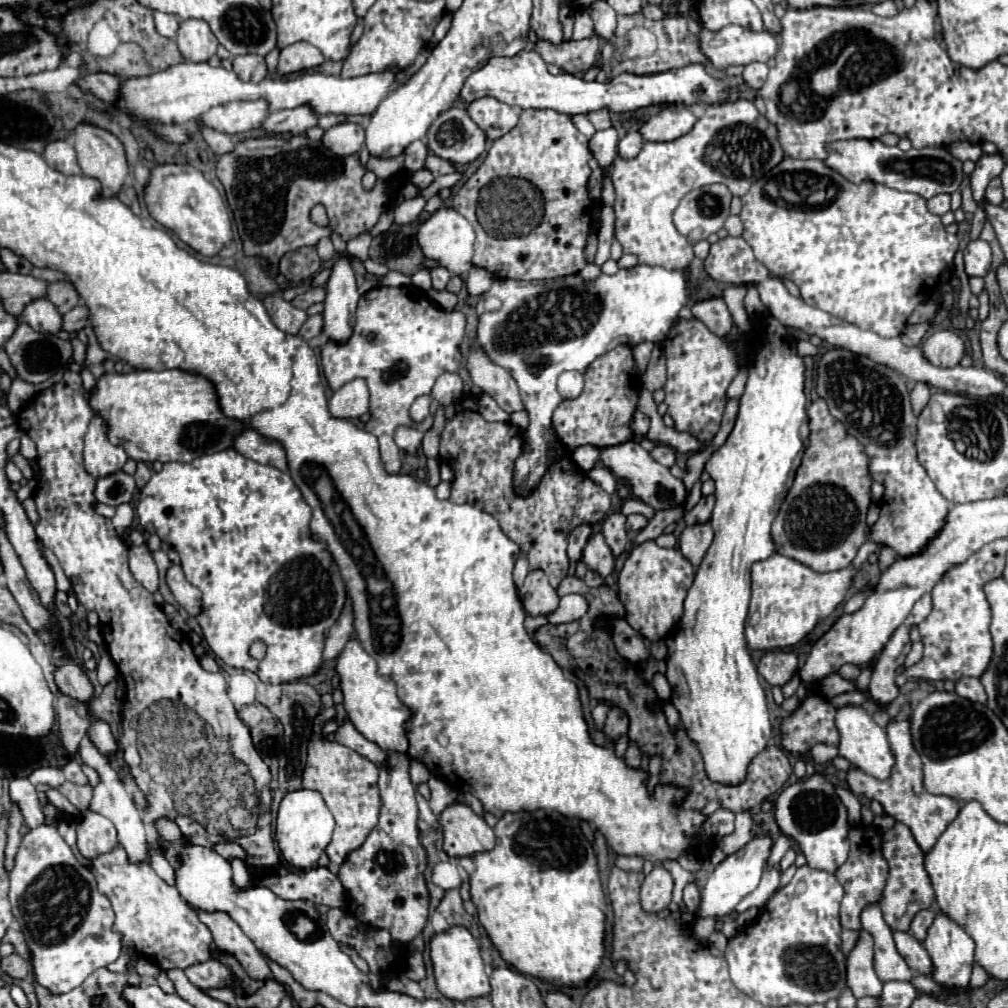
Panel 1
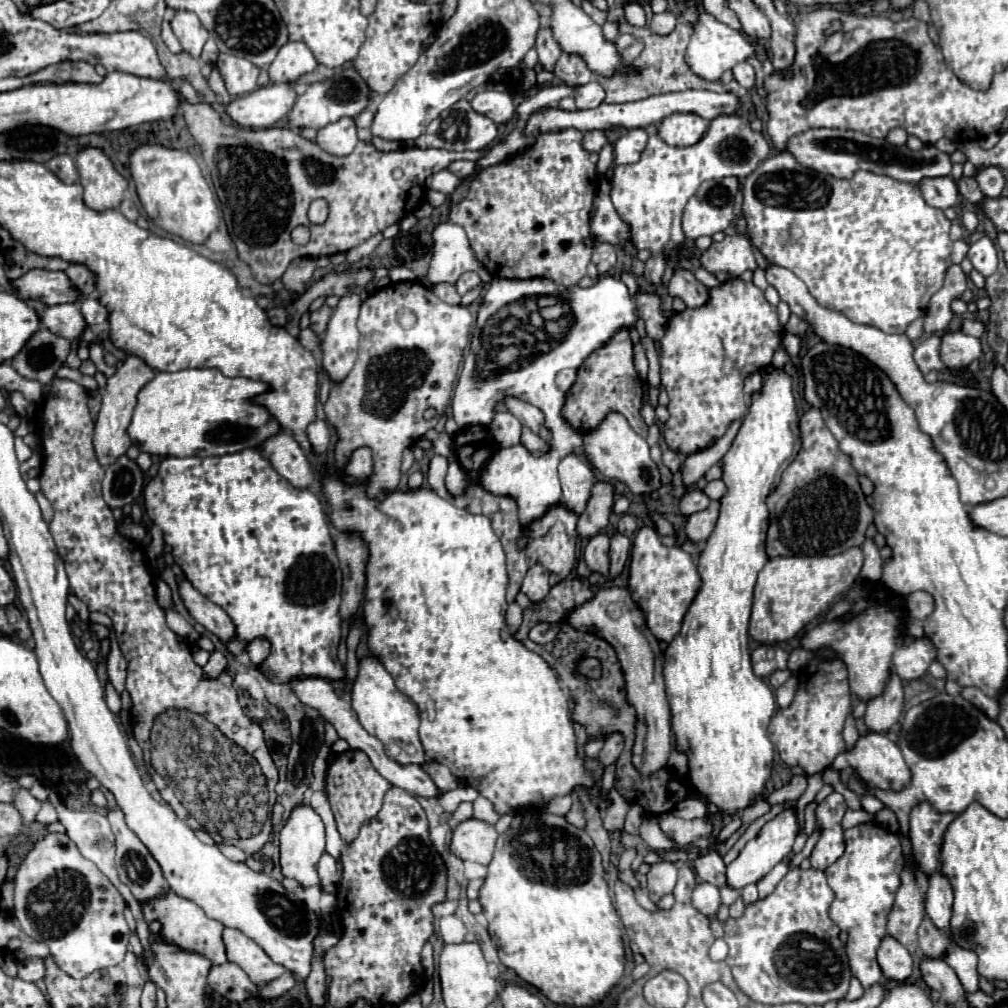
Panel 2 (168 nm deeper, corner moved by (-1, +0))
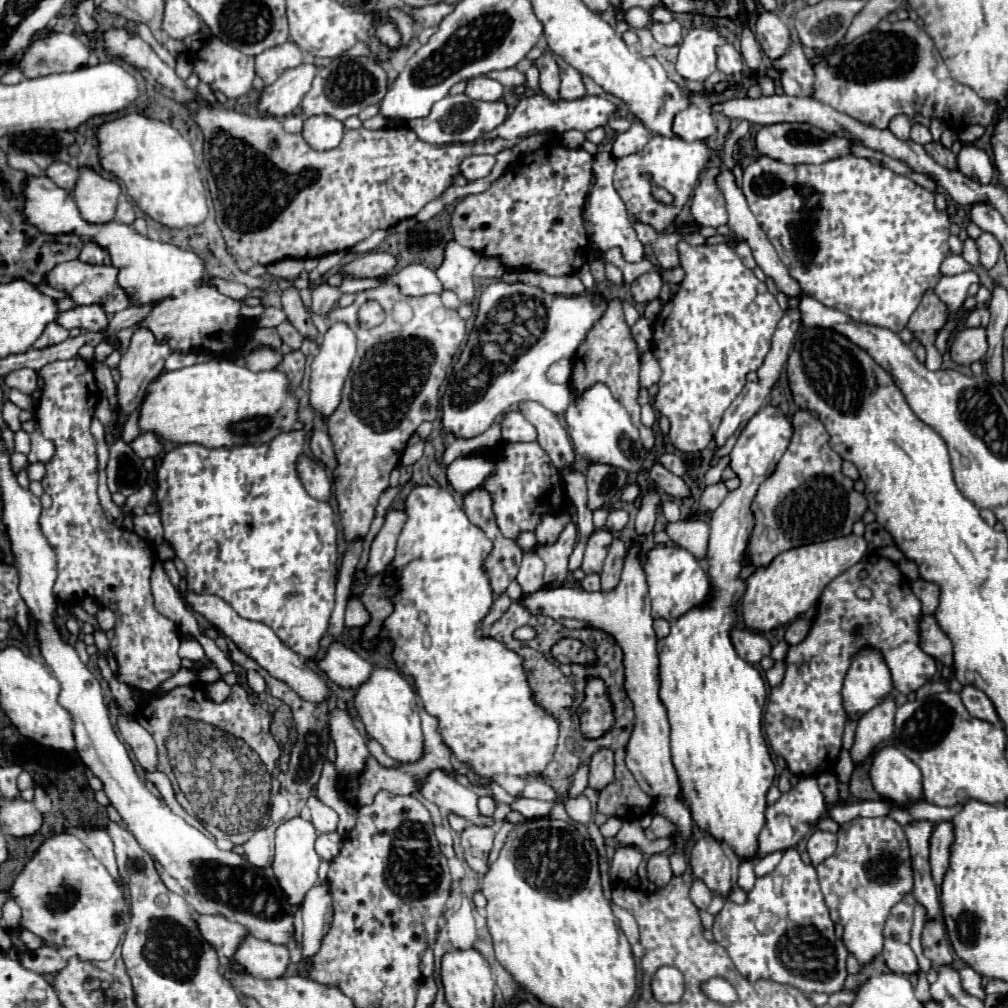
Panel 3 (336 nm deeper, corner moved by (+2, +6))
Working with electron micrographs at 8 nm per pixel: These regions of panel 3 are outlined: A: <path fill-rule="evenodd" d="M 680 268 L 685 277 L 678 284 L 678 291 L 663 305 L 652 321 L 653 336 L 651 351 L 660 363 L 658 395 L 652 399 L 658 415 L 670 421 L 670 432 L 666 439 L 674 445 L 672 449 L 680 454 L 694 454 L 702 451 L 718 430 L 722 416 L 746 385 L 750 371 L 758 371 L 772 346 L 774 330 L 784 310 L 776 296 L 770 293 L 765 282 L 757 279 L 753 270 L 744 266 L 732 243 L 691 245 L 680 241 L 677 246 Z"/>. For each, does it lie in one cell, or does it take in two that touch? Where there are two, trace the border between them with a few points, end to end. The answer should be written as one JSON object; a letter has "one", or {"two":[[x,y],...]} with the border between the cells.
{"A":"one"}

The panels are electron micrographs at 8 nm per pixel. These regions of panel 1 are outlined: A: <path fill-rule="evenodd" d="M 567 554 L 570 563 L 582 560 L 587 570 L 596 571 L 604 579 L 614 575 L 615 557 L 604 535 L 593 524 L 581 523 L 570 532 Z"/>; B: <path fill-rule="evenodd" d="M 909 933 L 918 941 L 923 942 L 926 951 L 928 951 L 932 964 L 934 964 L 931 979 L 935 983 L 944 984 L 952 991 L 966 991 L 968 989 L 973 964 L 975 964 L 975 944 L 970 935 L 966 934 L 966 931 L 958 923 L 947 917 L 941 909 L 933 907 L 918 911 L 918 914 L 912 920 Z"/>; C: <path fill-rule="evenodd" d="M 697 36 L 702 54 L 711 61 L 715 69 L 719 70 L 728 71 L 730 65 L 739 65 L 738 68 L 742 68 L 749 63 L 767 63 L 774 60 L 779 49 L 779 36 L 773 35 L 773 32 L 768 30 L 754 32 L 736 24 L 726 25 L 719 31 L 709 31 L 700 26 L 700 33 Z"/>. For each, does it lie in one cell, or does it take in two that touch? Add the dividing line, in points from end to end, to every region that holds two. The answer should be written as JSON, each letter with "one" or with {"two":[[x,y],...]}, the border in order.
{"A":{"two":[[594,529],[583,546],[581,559]]},"B":{"two":[[935,907],[933,920],[926,931],[923,942]]},"C":"one"}

